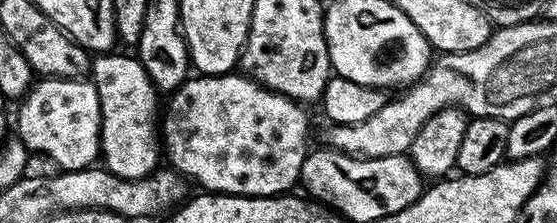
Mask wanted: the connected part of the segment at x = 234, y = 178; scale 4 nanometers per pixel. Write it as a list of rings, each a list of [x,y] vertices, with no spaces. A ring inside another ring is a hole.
[[[231,73],[228,75],[204,75],[187,78],[186,82],[169,96],[170,104],[166,107],[166,116],[160,119],[160,143],[164,148],[164,155],[170,158],[169,166],[187,180],[199,183],[199,188],[210,193],[220,195],[281,195],[289,192],[293,183],[297,184],[302,177],[302,163],[306,160],[308,146],[306,138],[310,135],[310,119],[306,116],[307,108],[283,95],[277,95],[262,84],[256,82],[253,77],[246,73]]]

